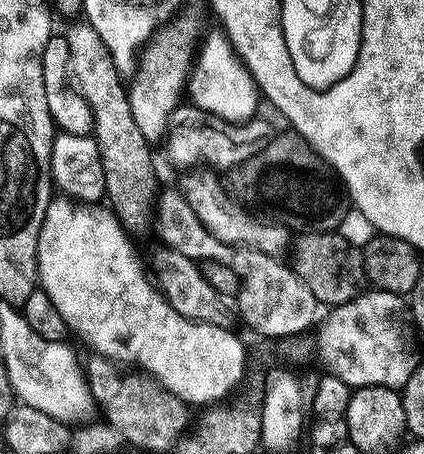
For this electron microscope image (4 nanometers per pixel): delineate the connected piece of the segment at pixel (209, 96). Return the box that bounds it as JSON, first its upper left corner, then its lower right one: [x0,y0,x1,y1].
[187,33,259,124]

